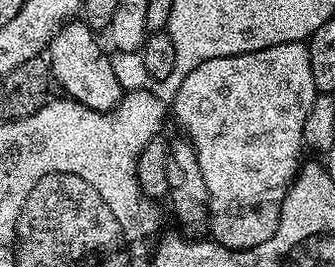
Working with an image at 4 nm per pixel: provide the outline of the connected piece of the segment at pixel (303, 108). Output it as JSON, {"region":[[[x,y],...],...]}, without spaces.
{"region":[[[300,40],[239,56],[208,58],[208,62],[200,62],[200,66],[180,82],[180,90],[172,101],[174,116],[186,131],[183,132],[185,139],[190,140],[196,150],[208,186],[209,231],[225,248],[255,248],[276,234],[282,203],[303,159],[304,118],[308,118],[308,110],[312,110],[315,95],[308,47]]]}

